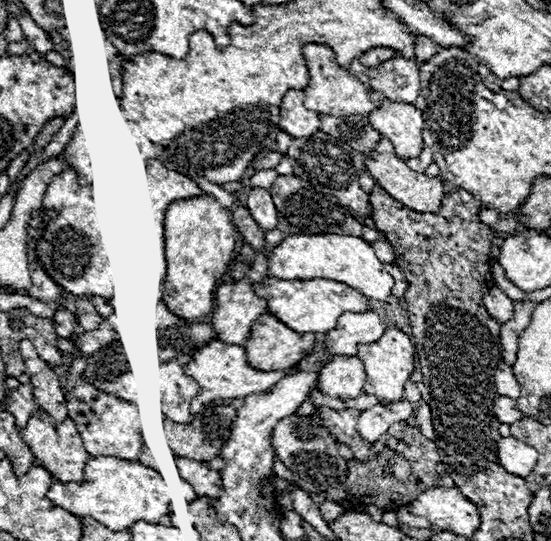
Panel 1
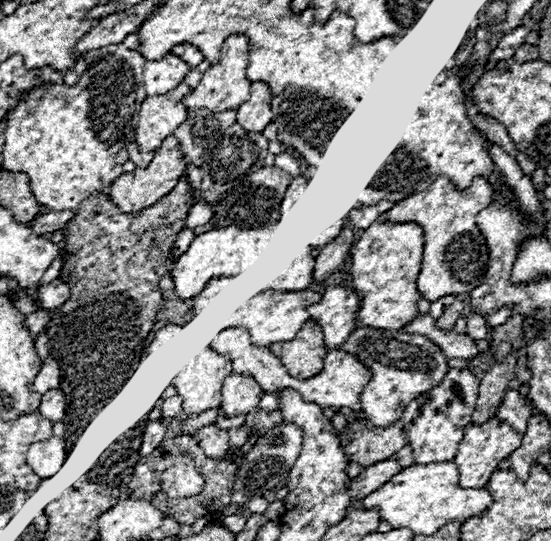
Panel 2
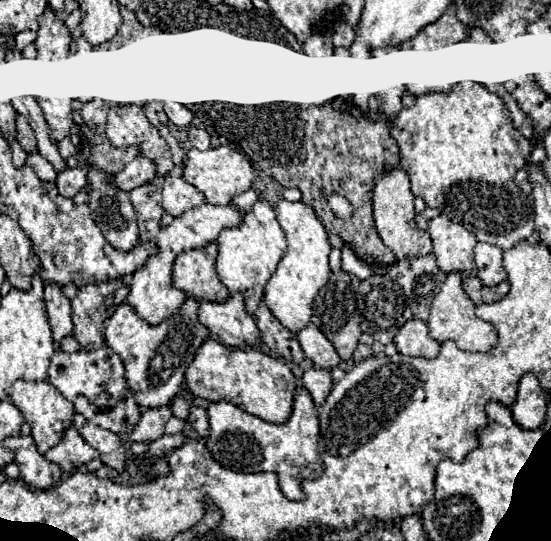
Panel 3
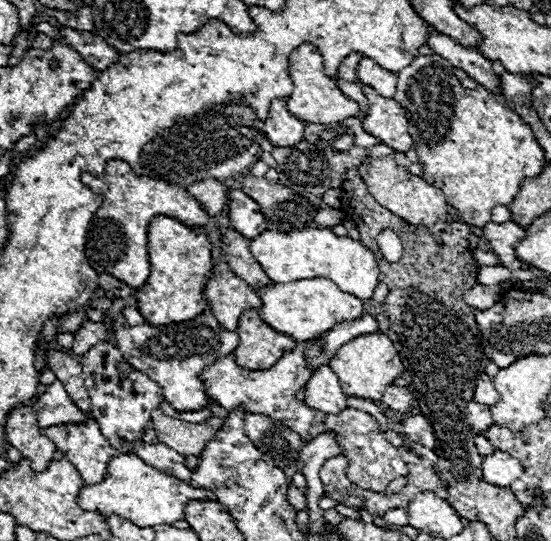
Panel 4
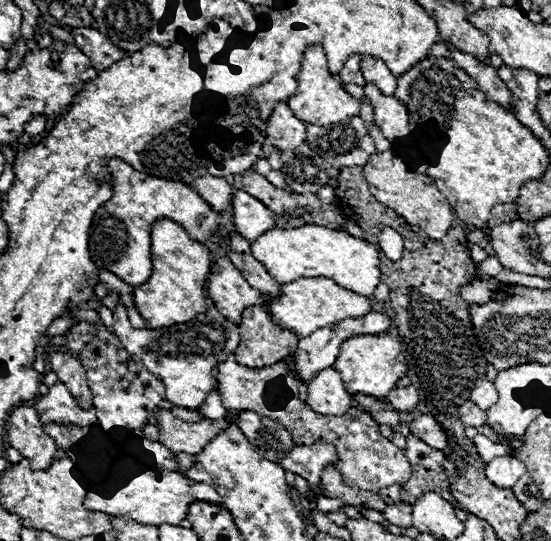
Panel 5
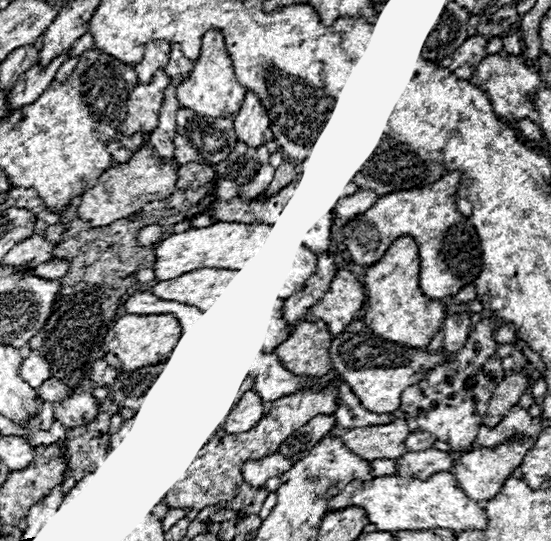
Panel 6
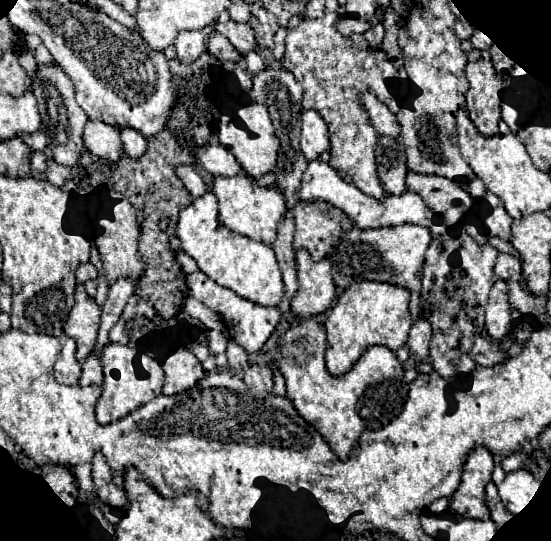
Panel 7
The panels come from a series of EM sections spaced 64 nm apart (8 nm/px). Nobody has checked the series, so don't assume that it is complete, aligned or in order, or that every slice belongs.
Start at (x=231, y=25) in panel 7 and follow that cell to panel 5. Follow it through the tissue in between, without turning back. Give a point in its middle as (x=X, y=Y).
(x=427, y=430)

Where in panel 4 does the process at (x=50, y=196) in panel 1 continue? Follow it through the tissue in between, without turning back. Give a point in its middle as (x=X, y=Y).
(x=118, y=241)

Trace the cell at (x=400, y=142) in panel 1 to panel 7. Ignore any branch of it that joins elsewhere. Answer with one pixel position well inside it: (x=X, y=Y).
(x=82, y=326)

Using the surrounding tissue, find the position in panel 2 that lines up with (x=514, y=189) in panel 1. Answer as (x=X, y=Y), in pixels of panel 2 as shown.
(x=48, y=187)

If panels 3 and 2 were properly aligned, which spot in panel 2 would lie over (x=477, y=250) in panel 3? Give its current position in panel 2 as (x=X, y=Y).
(x=154, y=88)

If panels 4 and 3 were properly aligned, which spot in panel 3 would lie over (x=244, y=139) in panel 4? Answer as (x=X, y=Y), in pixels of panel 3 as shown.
(x=388, y=369)

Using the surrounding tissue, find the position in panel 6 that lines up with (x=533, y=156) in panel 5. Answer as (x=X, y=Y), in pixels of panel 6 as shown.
(x=0, y=144)

